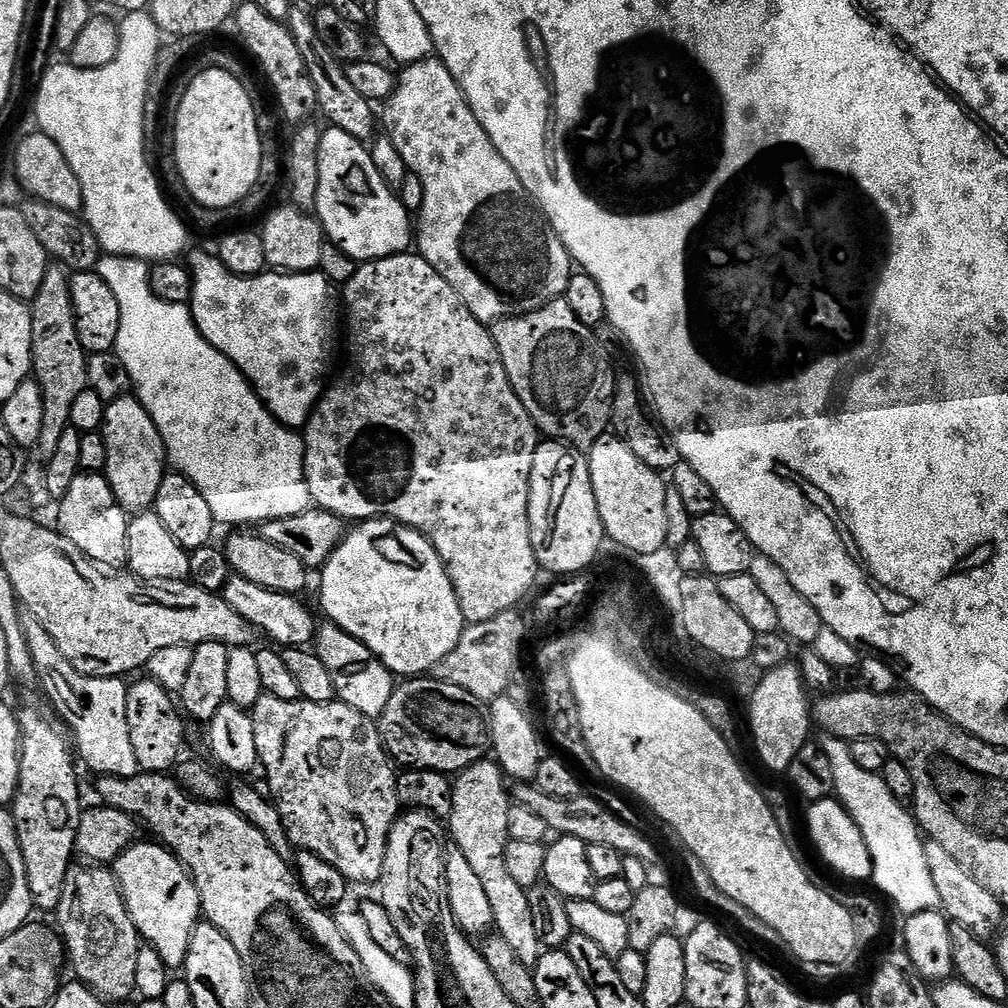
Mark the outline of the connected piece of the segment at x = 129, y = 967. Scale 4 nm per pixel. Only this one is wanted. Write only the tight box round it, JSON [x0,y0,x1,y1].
[54,866,142,1000]

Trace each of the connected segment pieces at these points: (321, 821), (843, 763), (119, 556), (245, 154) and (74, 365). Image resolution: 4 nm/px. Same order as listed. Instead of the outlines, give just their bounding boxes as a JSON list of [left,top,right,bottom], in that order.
[[250,694,402,885],[823,735,939,917],[55,471,130,570],[176,66,264,208],[30,266,88,459]]

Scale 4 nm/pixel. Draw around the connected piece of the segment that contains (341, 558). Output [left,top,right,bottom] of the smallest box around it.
[318,518,466,678]

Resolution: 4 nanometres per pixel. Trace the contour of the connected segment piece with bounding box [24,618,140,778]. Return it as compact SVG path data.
M31 618L25 619L24 629L36 663L39 683L44 683L44 692L56 707L55 715L66 725L83 767L85 764L90 771L96 772L97 777L130 778L137 775L140 767L138 758L134 758L130 726L126 722L128 684L114 676L83 676L70 666L70 662L66 662L66 658L62 658L62 650L54 646L54 638L42 630L40 623Z

